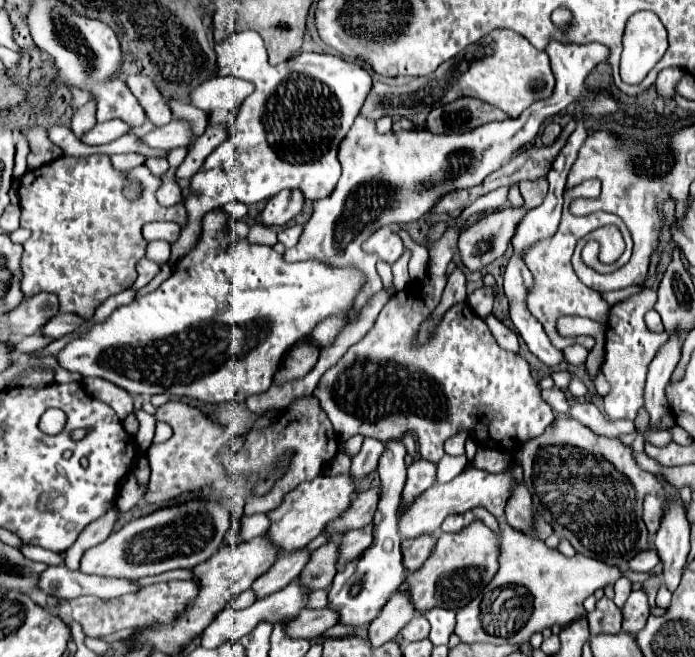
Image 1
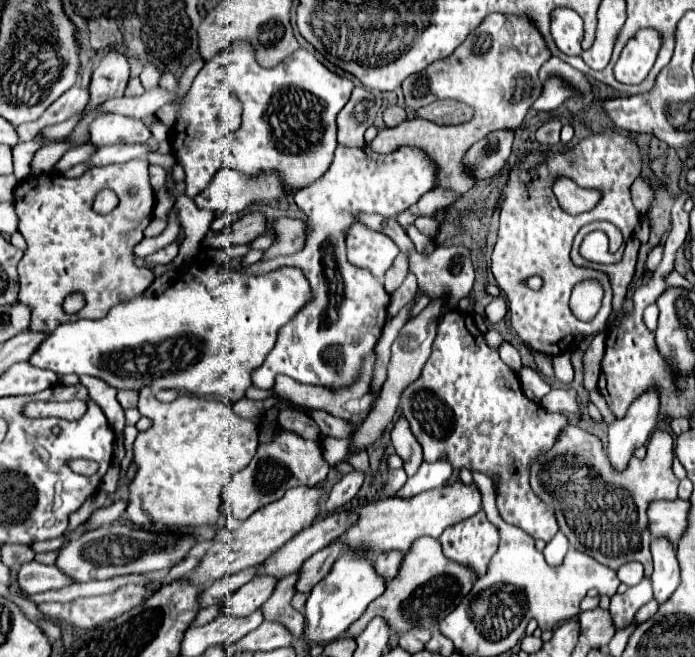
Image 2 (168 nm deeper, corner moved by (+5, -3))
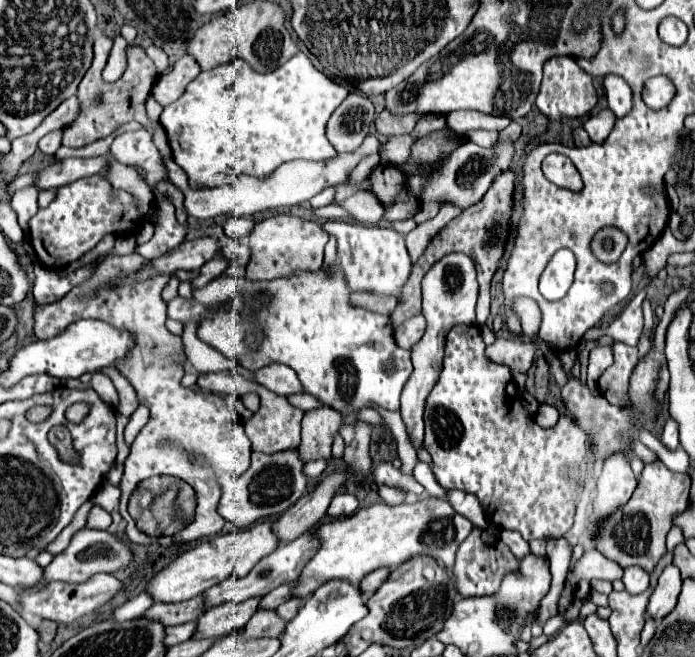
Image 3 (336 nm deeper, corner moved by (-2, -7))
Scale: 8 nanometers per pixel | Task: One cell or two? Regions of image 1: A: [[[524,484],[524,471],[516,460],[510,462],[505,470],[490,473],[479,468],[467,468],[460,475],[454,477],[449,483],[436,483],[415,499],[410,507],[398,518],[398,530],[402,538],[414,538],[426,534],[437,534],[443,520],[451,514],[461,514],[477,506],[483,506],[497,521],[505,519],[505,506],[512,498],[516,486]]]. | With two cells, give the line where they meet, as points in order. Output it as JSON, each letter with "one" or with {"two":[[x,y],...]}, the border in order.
{"A":"one"}

